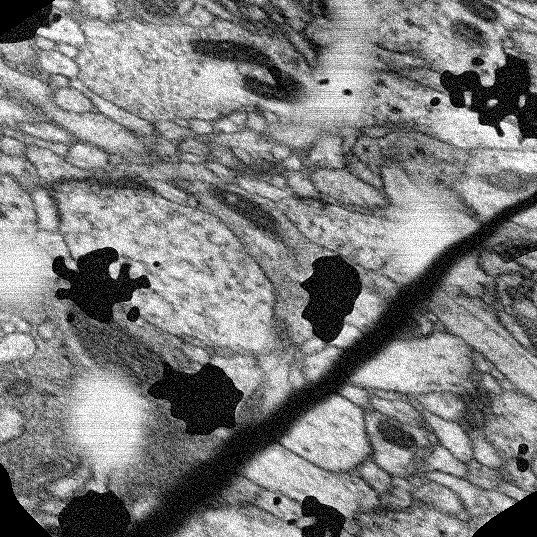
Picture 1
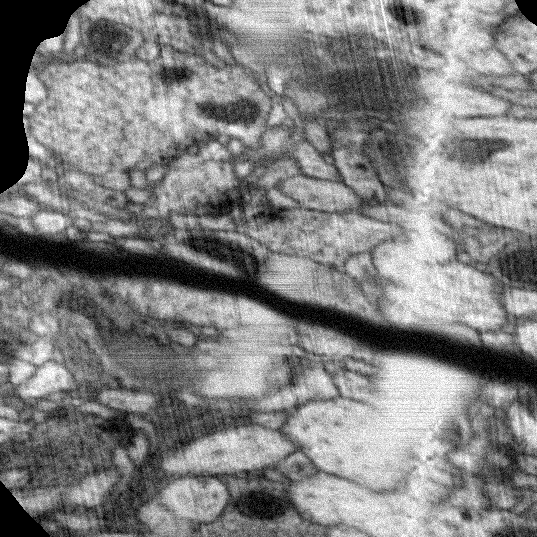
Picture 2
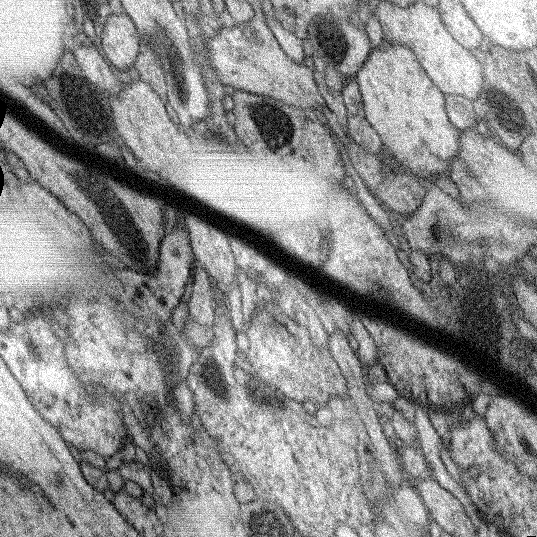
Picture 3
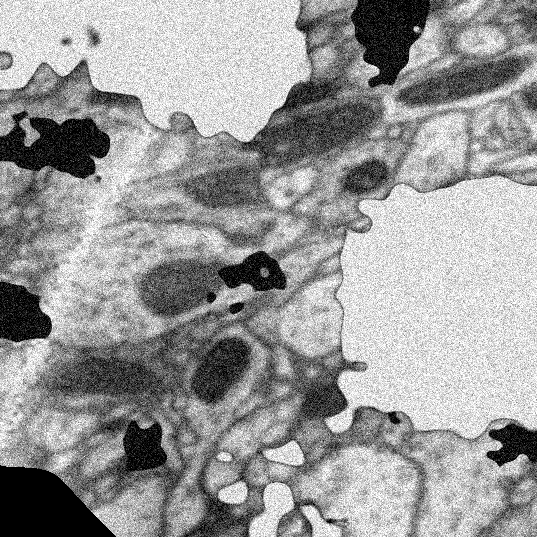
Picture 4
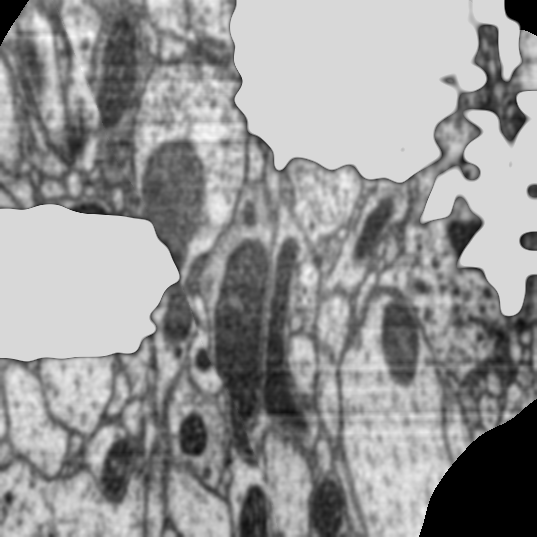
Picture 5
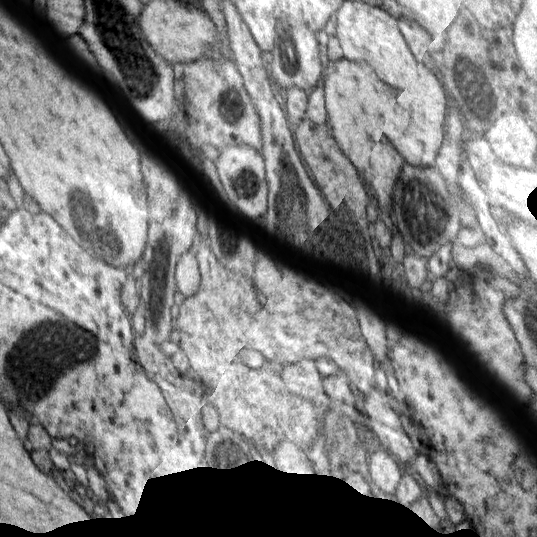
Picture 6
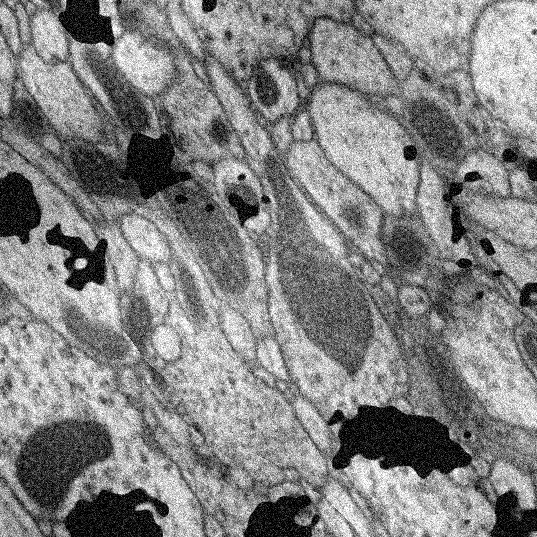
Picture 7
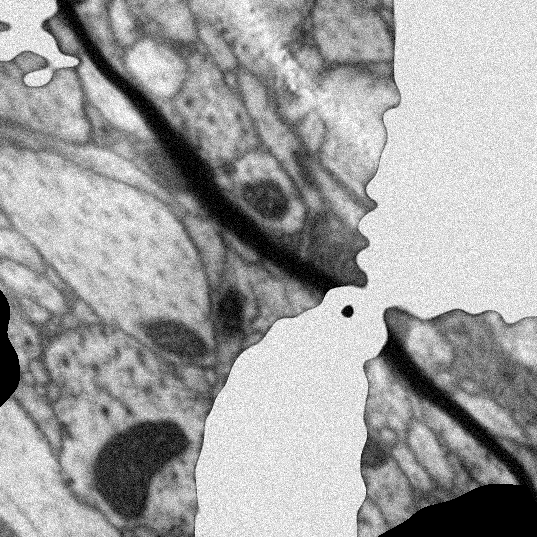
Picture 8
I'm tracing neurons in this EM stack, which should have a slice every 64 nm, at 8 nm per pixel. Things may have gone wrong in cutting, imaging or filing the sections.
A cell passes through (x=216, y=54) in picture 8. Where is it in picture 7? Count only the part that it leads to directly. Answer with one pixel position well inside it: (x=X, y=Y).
(x=185, y=30)

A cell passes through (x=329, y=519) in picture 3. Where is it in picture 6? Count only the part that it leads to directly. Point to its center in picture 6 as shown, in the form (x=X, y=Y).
(x=251, y=400)

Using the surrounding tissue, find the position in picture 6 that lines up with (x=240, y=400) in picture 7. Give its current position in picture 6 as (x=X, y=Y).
(x=282, y=292)

